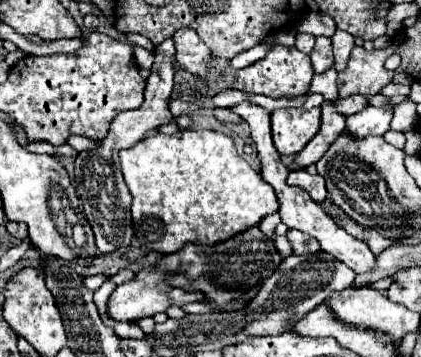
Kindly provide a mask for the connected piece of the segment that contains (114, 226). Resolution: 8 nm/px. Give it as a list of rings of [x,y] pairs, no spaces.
[[[165,39],[155,47],[155,63],[151,67],[151,75],[145,87],[145,103],[135,111],[119,113],[105,139],[95,141],[97,147],[81,151],[75,157],[75,185],[77,195],[83,203],[83,213],[95,233],[95,241],[101,253],[115,253],[121,247],[127,247],[133,237],[131,225],[131,193],[123,181],[121,165],[119,165],[119,151],[125,147],[135,145],[141,141],[149,131],[157,129],[163,123],[171,121],[169,101],[173,93],[173,77],[175,77],[175,43],[173,39]]]

